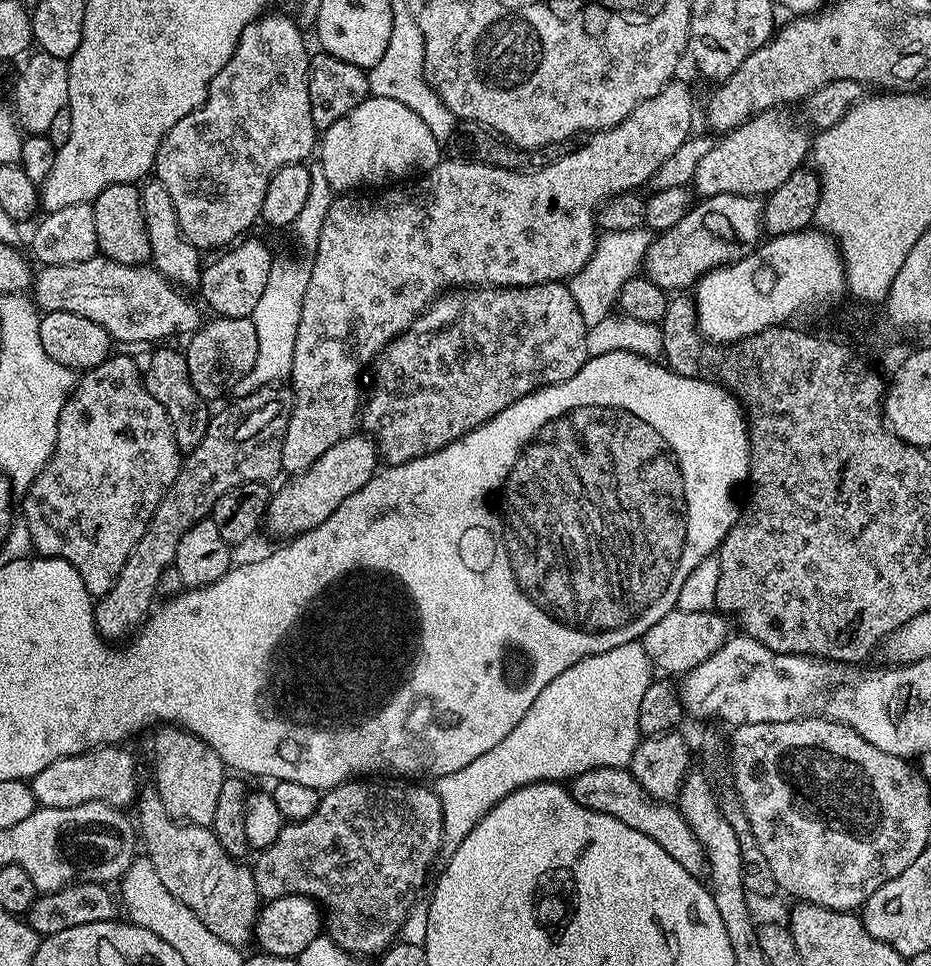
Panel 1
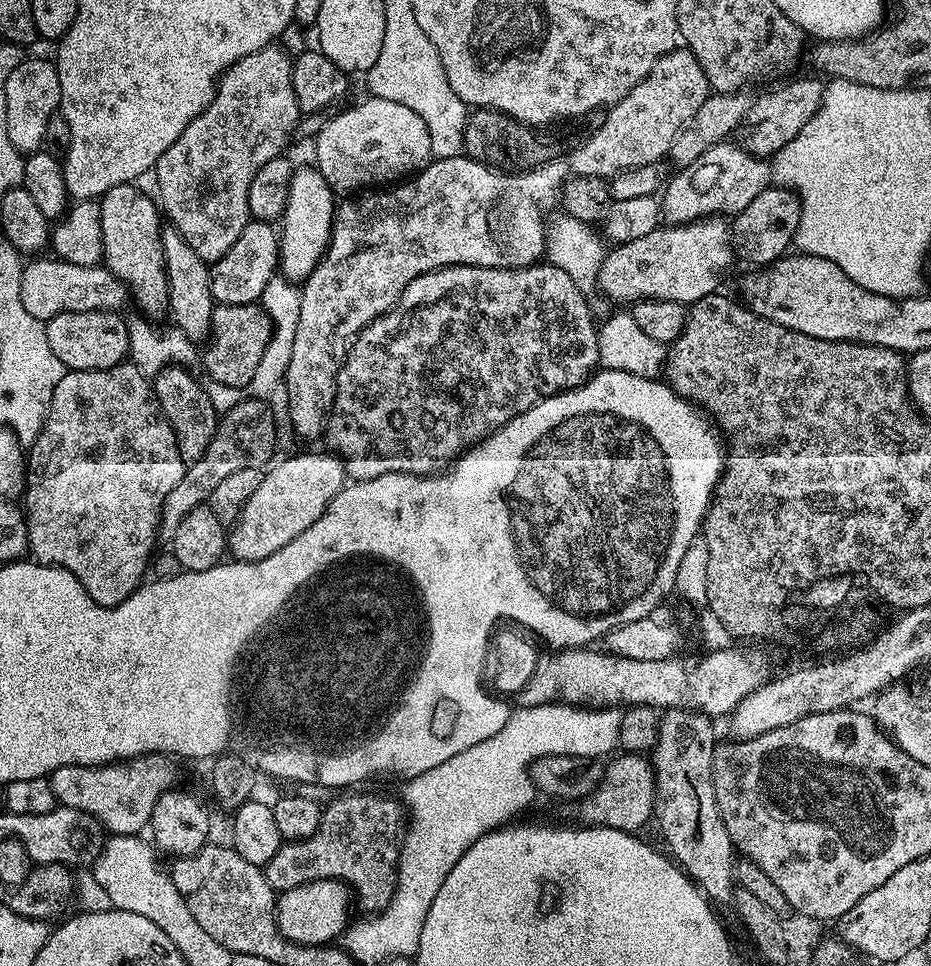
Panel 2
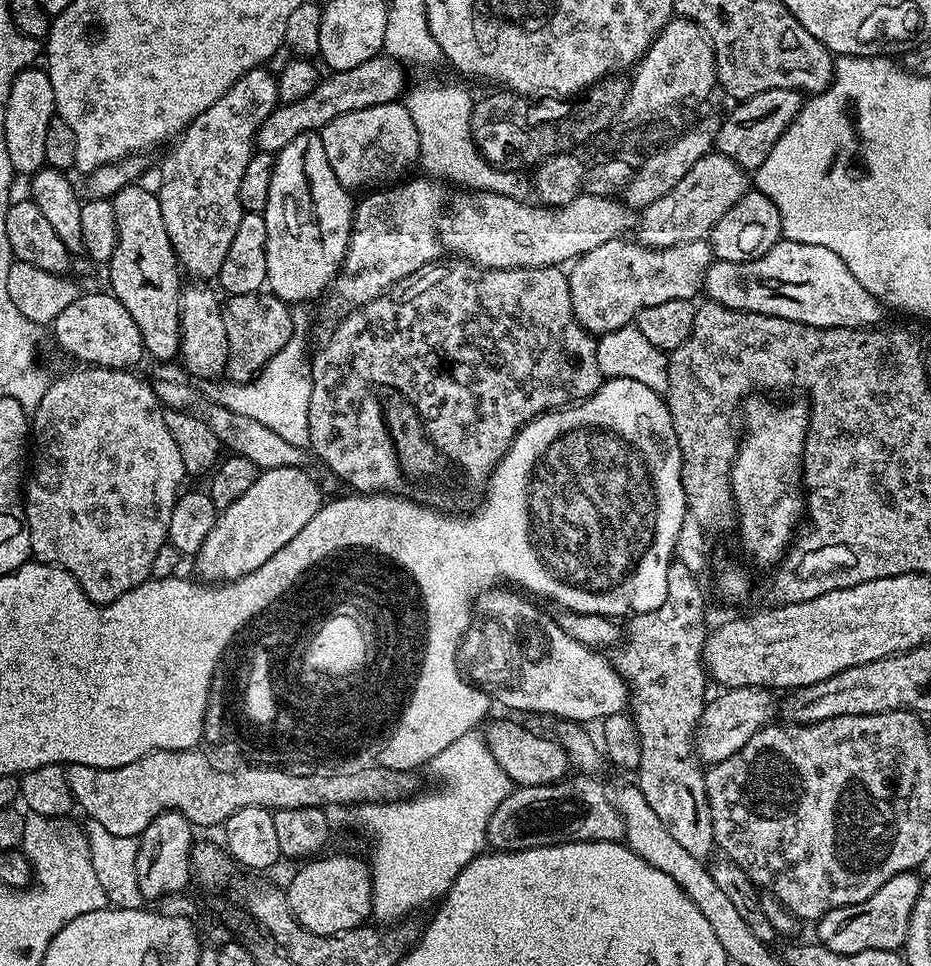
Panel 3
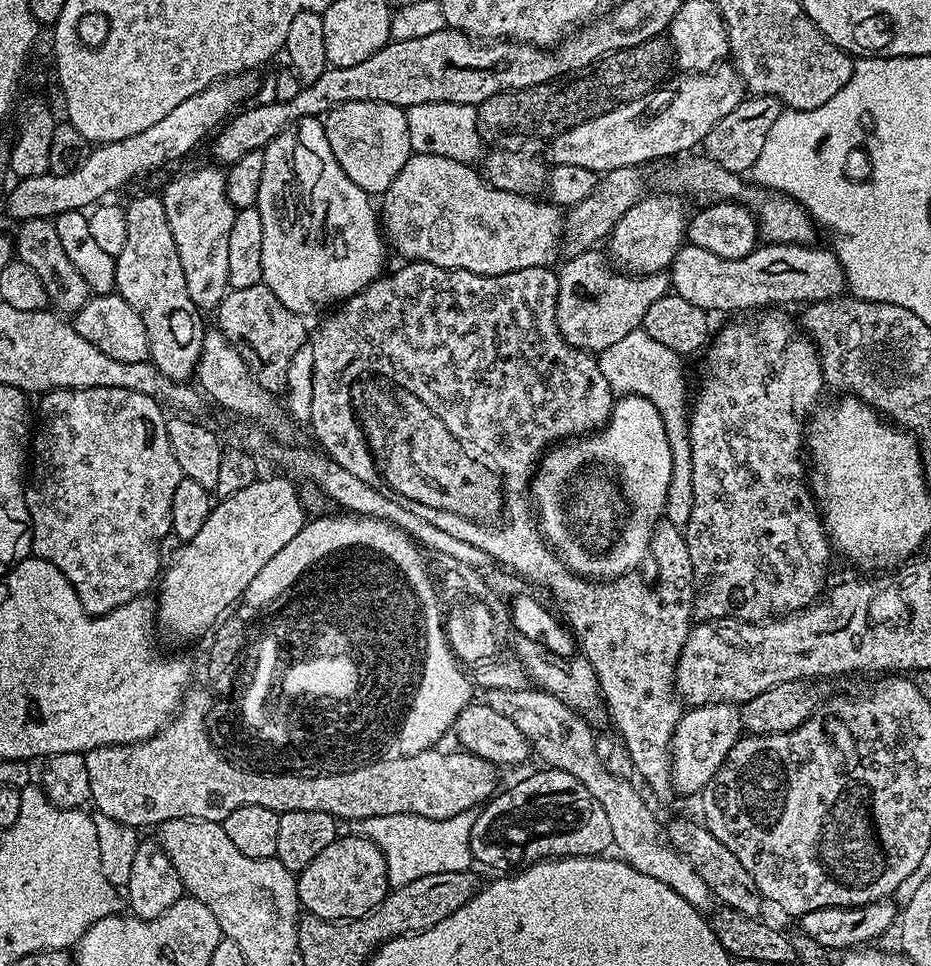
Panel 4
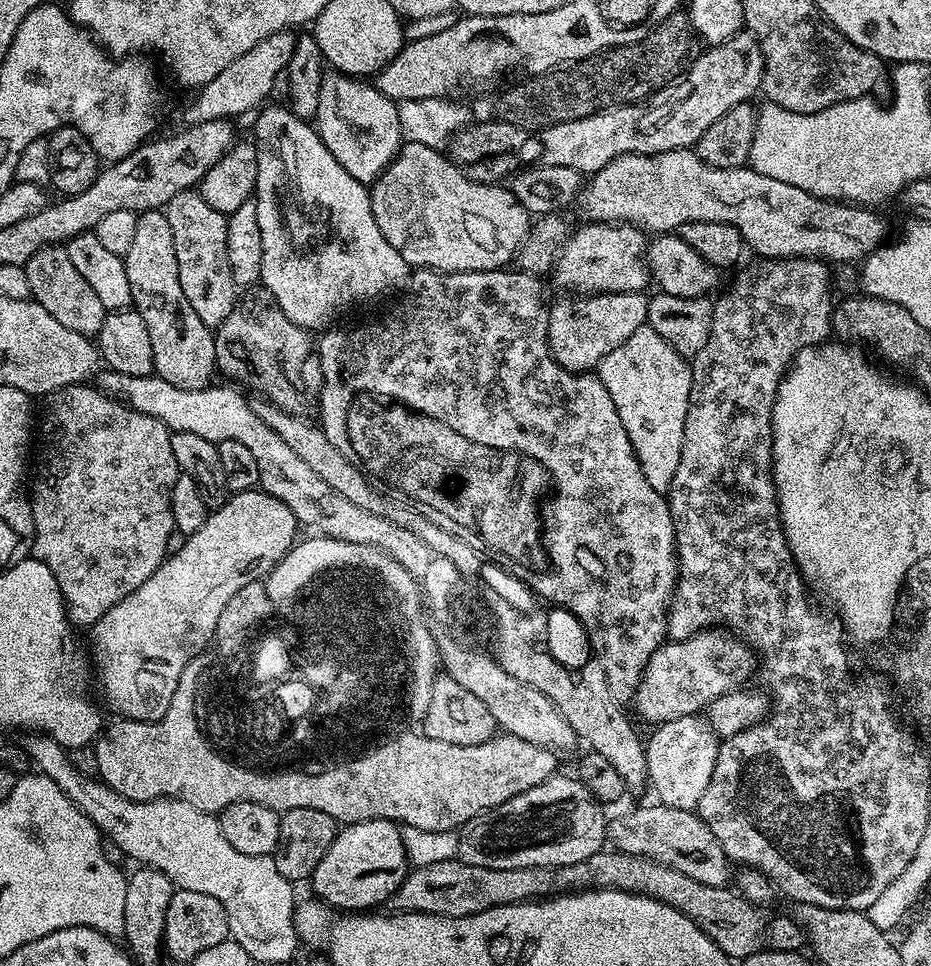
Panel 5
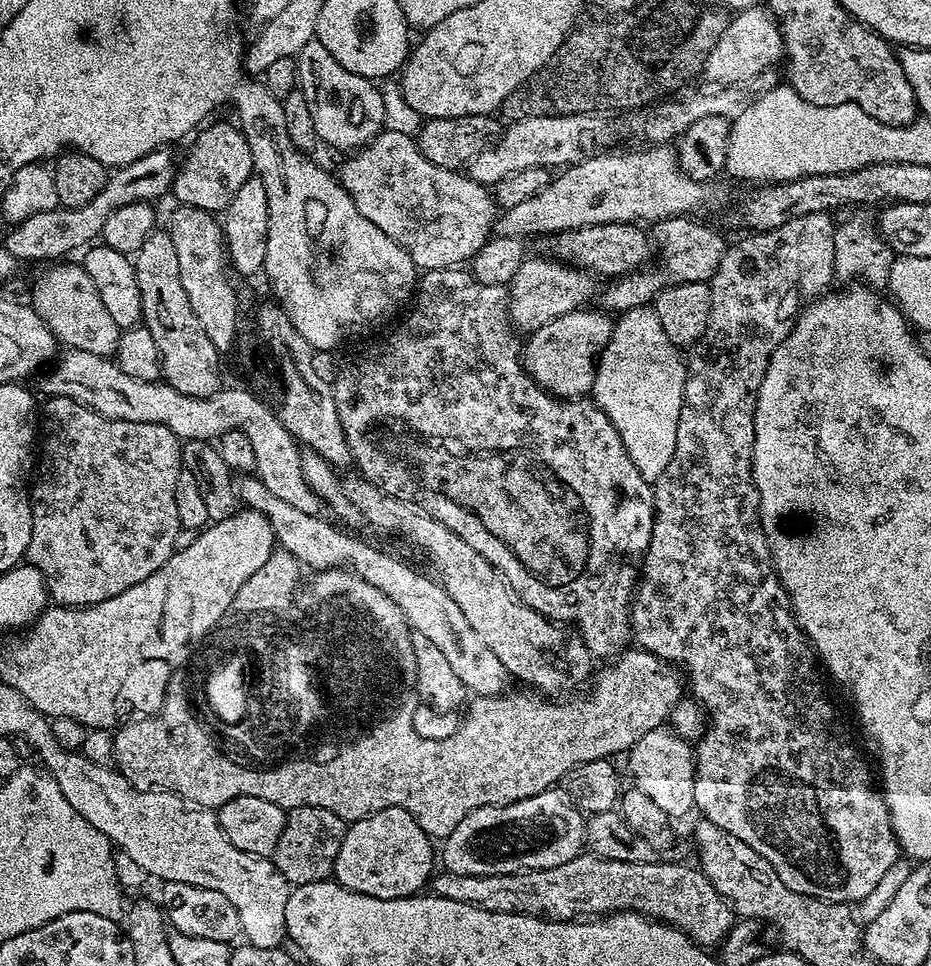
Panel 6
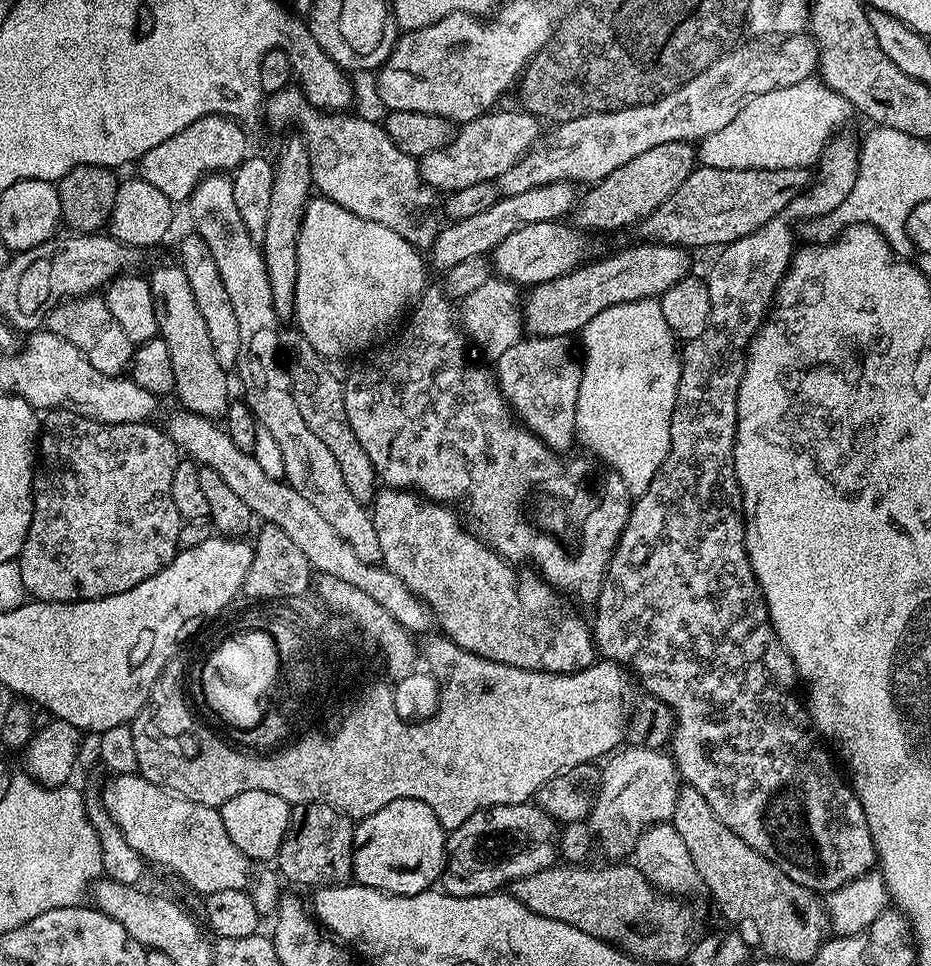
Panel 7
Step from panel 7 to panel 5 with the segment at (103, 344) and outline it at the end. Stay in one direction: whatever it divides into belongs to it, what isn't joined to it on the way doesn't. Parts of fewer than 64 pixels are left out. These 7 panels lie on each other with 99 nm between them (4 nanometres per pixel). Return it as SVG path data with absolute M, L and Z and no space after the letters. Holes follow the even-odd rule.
M45 244L39 248L23 265L26 278L30 281L31 299L36 300L57 320L66 326L66 330L74 330L74 334L82 334L89 338L99 337L102 322L106 315L102 302L94 295L94 290L86 283L86 278L78 274L74 262L70 262L67 247L58 244Z

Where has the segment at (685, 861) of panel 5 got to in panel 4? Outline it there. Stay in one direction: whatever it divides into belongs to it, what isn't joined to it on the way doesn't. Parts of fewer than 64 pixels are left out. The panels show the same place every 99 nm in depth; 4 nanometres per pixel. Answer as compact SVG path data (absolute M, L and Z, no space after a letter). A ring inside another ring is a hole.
M676 820L669 828L667 825L666 839L673 848L678 849L688 858L690 866L698 870L702 882L710 886L713 897L723 907L733 908L735 912L740 912L743 916L756 918L761 915L762 897L758 886L754 886L754 878L750 878L746 866L742 866L737 856L732 851L726 850L726 846L722 846L722 842L718 842L718 838L714 838L714 834L710 834L710 830L704 827L703 823L696 821L695 824L692 820Z

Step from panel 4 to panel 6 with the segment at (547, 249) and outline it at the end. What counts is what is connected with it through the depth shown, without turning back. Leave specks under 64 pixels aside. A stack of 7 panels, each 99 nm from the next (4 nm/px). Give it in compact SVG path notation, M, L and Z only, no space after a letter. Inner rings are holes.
M381 130L368 144L355 149L348 157L350 157L349 160L341 166L340 172L338 171L338 179L343 188L350 194L350 198L354 198L354 206L358 206L358 214L362 214L362 218L374 222L374 226L378 226L378 230L382 230L382 234L386 234L391 240L398 242L398 246L402 246L402 250L406 250L406 254L410 254L410 258L416 264L417 269L454 268L463 265L465 262L471 261L472 256L478 254L478 250L482 250L484 243L493 235L498 215L498 205L493 193L485 185L474 182L467 174L461 174L451 168L434 166L434 162L430 162L430 158L426 158L422 154L422 150L416 145L413 137Z

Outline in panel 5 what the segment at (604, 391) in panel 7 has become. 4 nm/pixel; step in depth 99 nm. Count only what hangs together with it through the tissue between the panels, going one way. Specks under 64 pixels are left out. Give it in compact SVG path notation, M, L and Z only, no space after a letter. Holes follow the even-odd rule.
M645 326L634 330L618 350L610 350L610 354L602 358L598 375L606 390L610 390L610 398L614 398L618 418L622 418L622 426L626 426L646 482L650 482L654 490L667 493L682 454L682 430L692 385L689 361Z

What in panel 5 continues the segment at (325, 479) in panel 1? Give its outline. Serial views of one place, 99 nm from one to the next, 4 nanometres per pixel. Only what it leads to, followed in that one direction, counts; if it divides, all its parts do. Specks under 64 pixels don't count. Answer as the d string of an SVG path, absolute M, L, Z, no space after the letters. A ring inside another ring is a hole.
M263 490L231 493L221 508L211 509L206 522L188 537L186 546L178 554L165 558L162 566L158 566L134 594L122 598L118 606L110 606L91 629L90 656L94 661L95 679L96 676L100 679L100 688L104 691L103 703L108 703L117 717L126 720L163 719L182 670L197 659L195 656L207 644L209 647L213 643L214 625L220 610L242 590L242 586L267 577L273 566L292 549L297 539L296 531L298 525L294 514L290 514L290 506Z

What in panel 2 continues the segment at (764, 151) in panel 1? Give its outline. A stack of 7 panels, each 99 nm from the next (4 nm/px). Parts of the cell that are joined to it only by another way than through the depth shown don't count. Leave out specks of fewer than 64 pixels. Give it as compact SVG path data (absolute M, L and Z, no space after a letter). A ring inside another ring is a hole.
M735 142L710 146L702 158L679 169L667 181L662 192L662 216L669 225L673 225L728 214L724 212L735 214L750 206L750 202L754 202L754 198L758 198L769 184L770 164L767 159L751 156Z

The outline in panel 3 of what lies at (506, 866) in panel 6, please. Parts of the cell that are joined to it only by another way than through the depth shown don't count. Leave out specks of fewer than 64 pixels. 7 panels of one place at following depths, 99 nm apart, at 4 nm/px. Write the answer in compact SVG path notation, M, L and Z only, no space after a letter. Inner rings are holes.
M591 775L574 776L557 784L513 787L512 793L502 800L502 806L490 816L487 847L498 852L517 852L583 840L623 841L624 819L616 811L610 792Z

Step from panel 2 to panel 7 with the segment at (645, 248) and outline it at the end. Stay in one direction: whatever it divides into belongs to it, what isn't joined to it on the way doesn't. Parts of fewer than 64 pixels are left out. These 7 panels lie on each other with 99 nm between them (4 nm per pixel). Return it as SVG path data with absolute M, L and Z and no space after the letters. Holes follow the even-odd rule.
M528 336L521 338L517 344L510 346L506 354L494 361L494 375L500 386L500 393L508 402L517 421L523 427L530 429L539 440L544 441L547 448L557 453L567 453L576 435L576 403L578 402L578 386L582 382L582 360L572 353L571 339L562 336Z

